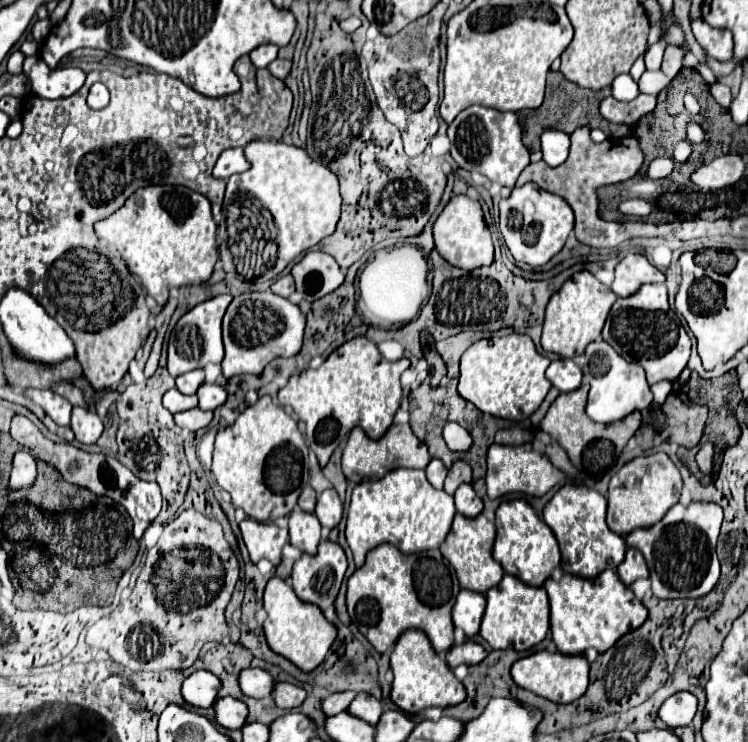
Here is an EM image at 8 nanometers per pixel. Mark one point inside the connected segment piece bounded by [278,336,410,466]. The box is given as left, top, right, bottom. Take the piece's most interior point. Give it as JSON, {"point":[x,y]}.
{"point":[355,385]}

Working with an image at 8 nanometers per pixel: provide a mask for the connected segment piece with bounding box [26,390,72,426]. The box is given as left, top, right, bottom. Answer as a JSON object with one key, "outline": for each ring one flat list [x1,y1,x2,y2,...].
{"outline":[[26,390,26,396,36,402,58,426,68,426,70,424,70,412,72,404,52,392,40,392,40,390]]}

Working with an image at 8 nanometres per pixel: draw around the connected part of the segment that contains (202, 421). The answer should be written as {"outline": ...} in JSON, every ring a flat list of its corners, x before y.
{"outline":[[190,408,190,410,184,410,184,412,178,412,174,414,174,420,180,428,186,428,190,432,196,432,200,428,206,428,212,420,212,412,204,412,200,408]]}

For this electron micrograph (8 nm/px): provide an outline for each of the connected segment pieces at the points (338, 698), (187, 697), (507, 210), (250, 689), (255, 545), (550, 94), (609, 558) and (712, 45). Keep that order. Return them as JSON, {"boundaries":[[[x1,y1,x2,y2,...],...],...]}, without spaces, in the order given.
{"boundaries":[[[346,690,346,692,334,692,334,694,326,696,322,700,322,712,326,716,334,716,334,714,344,712,348,708,348,704,352,702,352,696,356,696,356,694,350,692,350,690]],[[196,670,192,672,184,682,182,682,182,698,186,704,196,706,196,708,210,708,218,696,220,680,206,672,206,670]],[[534,182,514,188,510,198,500,200,500,226,524,226,524,262,530,266,546,264,558,254,574,228,574,214,564,198,544,192]],[[246,668,238,674,238,684,244,696,250,698,264,698,270,696,272,688,274,688,274,680,268,672,264,672,262,668]],[[252,518,242,520,238,526,254,564,262,558,270,560,274,566,280,564,282,546,288,542,288,530,282,530,276,524,262,524]],[[548,72,548,82,546,82,546,98,542,102,540,108,532,110,522,110,518,112,522,128,524,128,524,138,530,138,530,152,536,152,540,146,540,134,546,128,554,128,554,130,562,130,566,134,572,134,578,126,586,126,586,128,598,128,602,132,606,132,608,138,620,138,620,136,628,136,630,128,628,126,620,126,620,124,612,124,608,120,604,120,598,112,598,104,602,102,602,98,606,98,610,94,610,88,604,90,584,90,572,82,568,82,560,72]],[[562,486,542,512,544,522,552,528,560,552,562,552,562,570,582,578,594,578,606,568,616,568,626,552,626,542,622,536,614,534,606,526,606,498,590,488,580,486]],[[702,18,692,22,692,32,700,46,714,58,718,60,728,60,732,56,732,34,728,30,716,30,708,26]]]}

